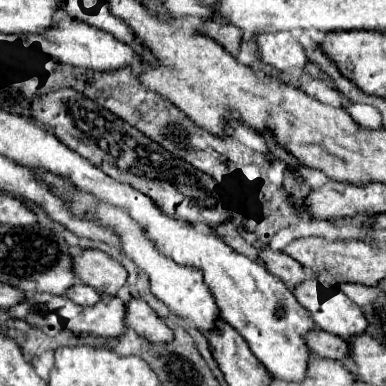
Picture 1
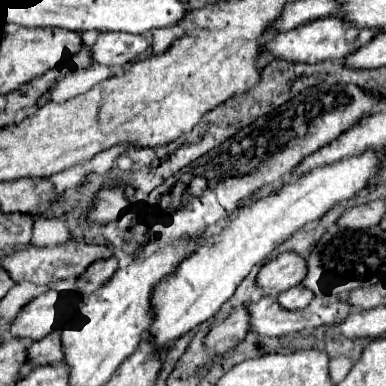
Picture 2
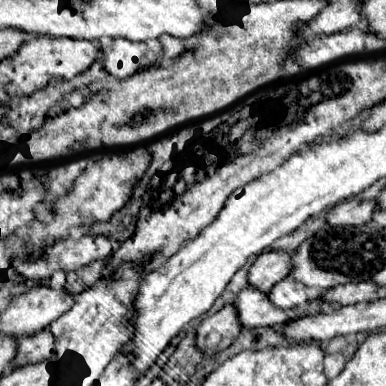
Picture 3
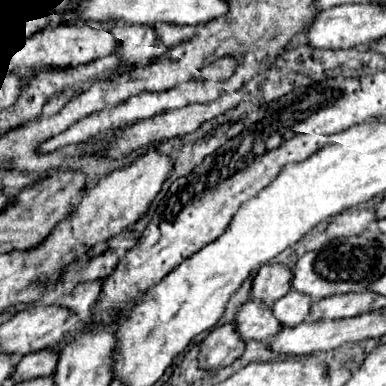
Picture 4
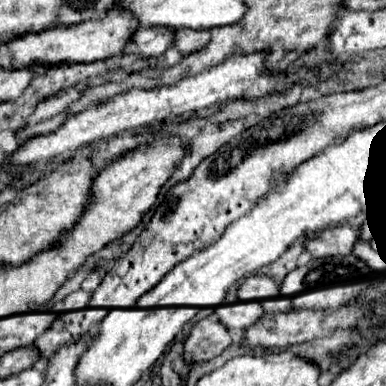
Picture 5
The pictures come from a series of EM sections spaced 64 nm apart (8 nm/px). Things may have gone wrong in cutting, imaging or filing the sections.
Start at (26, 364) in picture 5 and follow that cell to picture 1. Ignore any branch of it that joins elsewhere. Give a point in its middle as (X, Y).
(328, 346)

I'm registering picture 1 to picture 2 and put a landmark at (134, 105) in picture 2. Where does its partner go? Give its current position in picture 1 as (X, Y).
(251, 105)

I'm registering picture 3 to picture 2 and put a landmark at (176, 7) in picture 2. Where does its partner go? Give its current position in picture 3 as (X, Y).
(178, 15)

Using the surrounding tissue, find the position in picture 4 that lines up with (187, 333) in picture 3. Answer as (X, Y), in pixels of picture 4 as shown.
(196, 345)

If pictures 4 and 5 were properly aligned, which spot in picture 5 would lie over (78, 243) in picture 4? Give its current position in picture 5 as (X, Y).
(73, 248)

